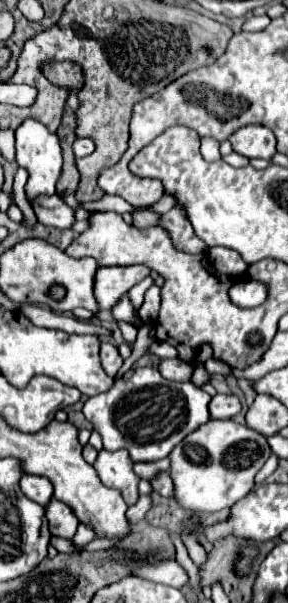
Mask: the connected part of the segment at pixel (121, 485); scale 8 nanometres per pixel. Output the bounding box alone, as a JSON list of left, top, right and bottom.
[93,449,139,505]

